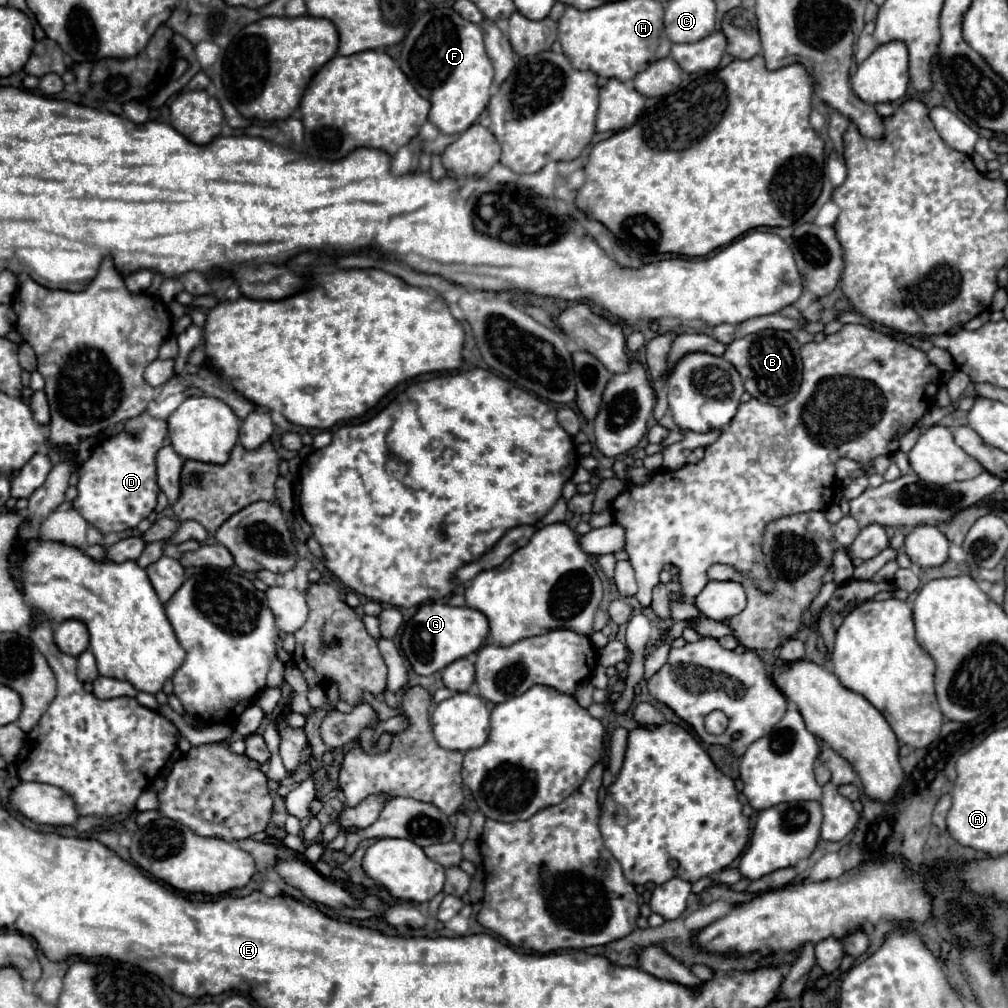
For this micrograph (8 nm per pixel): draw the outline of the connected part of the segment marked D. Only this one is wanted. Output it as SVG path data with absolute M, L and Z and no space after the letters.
M142 412L140 416L134 416L126 420L124 430L116 436L110 436L102 444L98 444L90 458L80 464L78 468L78 496L72 502L72 508L82 514L82 518L92 524L96 530L100 530L104 536L112 532L124 532L130 528L136 528L146 516L150 516L158 504L160 486L156 480L156 454L162 448L162 440L168 434L168 424L164 420L158 420L150 416L148 412Z

